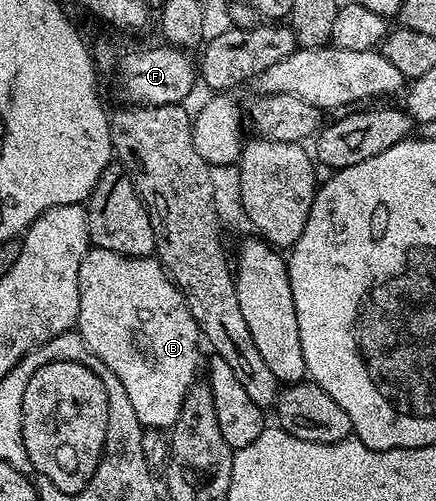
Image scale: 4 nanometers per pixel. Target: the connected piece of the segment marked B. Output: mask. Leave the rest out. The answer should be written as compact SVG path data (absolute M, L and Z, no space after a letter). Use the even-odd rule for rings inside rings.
M91 246L84 261L80 261L78 288L80 313L76 324L77 334L82 336L90 352L100 357L100 361L104 361L112 373L116 373L143 428L173 427L176 417L180 417L180 405L184 405L184 397L196 381L197 375L194 374L198 371L200 332L180 289L166 274L165 267L154 257L128 257Z

